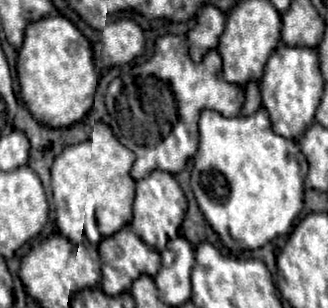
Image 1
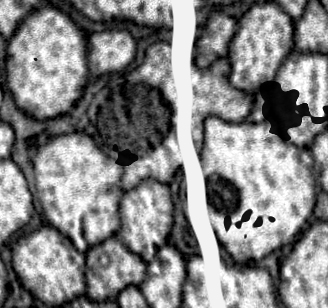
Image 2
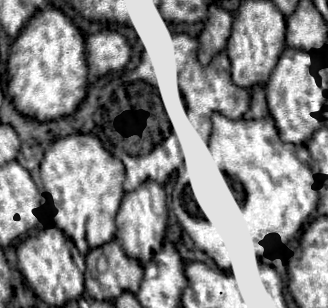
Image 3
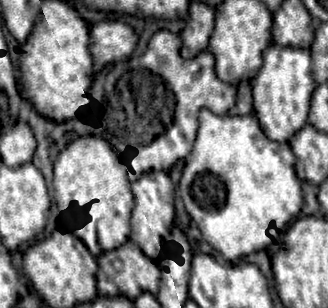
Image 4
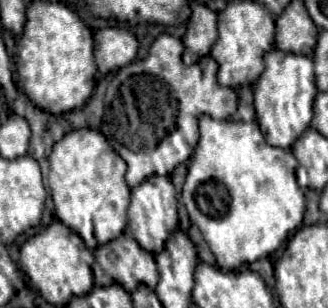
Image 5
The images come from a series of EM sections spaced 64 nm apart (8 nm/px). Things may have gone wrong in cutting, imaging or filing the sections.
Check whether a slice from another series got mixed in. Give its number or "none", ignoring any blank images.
none

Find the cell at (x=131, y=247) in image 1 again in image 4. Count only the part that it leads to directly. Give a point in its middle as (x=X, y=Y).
(x=136, y=274)

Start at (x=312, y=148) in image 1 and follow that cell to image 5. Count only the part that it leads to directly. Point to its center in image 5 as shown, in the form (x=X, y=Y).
(x=319, y=158)

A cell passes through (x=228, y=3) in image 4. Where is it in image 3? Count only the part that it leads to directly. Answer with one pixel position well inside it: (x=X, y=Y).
(x=258, y=37)

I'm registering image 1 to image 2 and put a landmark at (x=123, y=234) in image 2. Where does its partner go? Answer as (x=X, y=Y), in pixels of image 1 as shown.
(x=135, y=224)

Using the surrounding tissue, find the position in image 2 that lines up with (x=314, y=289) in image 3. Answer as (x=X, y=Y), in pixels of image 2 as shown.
(x=305, y=294)

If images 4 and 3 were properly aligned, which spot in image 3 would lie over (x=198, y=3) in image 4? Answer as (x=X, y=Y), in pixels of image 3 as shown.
(x=215, y=4)

